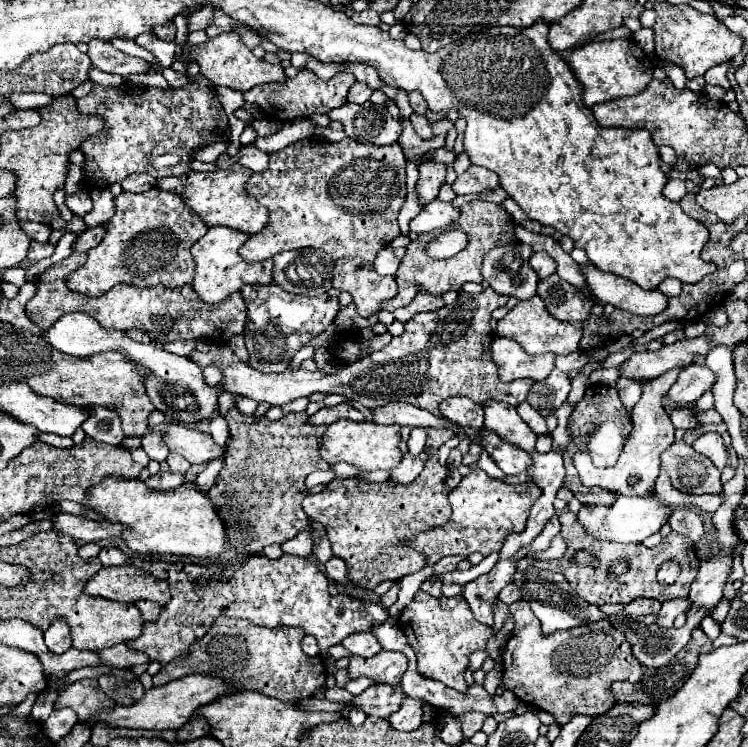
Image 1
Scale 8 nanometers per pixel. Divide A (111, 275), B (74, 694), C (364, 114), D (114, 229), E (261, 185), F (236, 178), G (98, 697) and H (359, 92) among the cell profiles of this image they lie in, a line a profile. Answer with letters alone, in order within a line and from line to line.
A D
B G
C
E
F
H

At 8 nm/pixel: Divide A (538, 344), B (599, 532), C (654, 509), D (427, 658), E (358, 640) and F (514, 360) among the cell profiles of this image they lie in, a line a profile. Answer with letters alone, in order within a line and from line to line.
A
B C
D
E
F

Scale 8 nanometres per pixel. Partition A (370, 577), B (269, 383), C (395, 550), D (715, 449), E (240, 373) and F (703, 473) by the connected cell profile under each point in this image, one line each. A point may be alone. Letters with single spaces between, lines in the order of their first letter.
A C
B E
D
F

